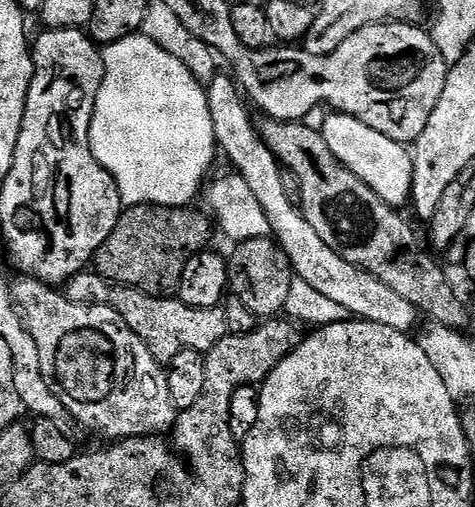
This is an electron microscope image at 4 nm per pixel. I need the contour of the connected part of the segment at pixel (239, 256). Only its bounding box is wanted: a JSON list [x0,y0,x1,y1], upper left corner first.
[229,238,296,317]

